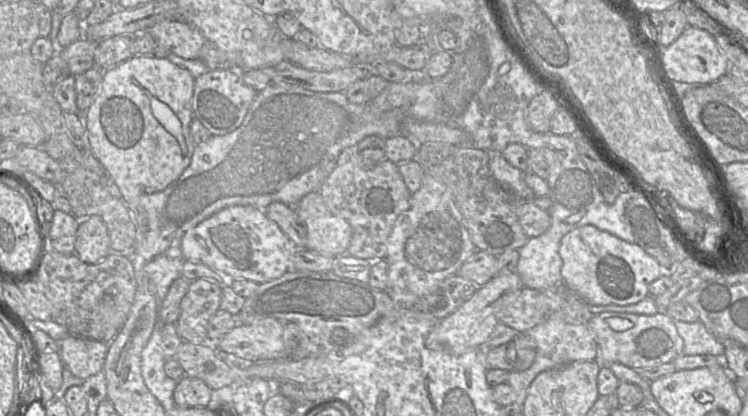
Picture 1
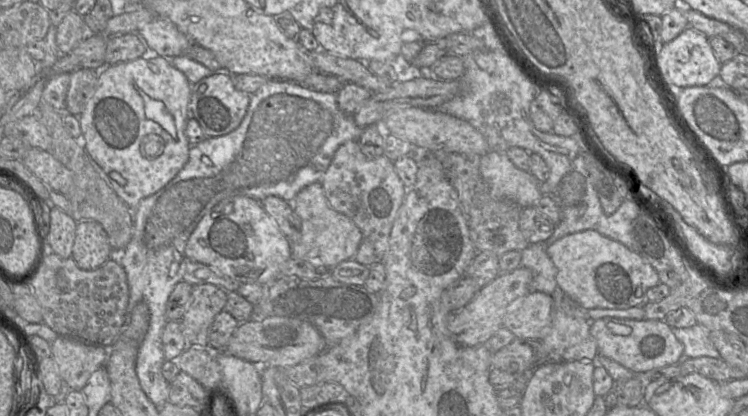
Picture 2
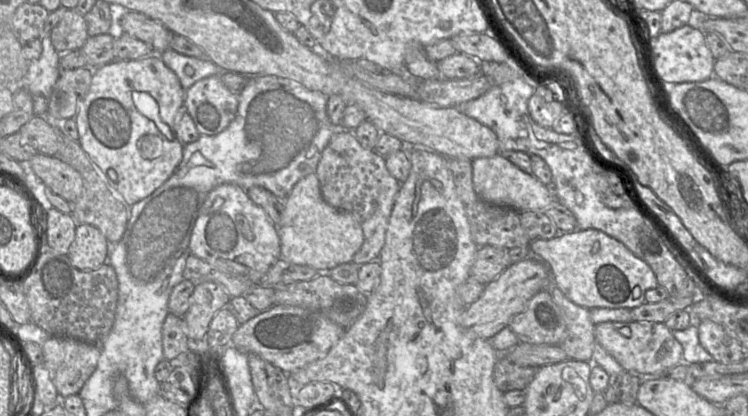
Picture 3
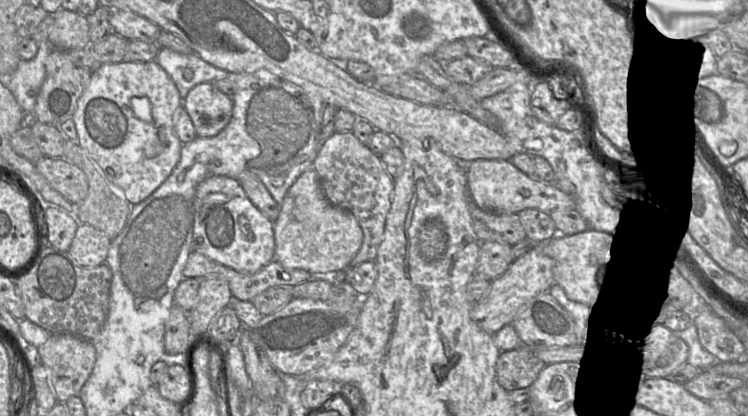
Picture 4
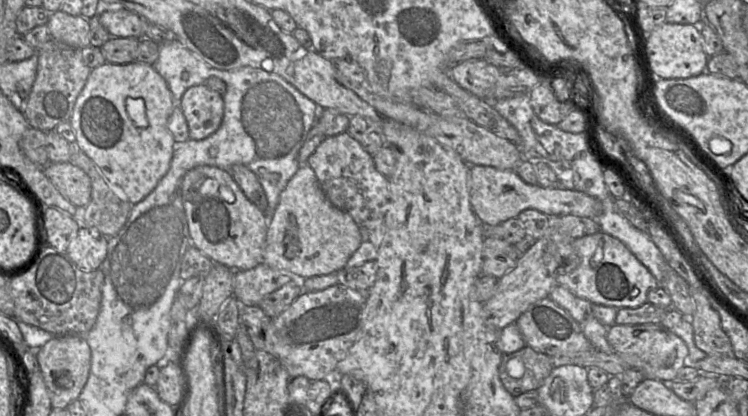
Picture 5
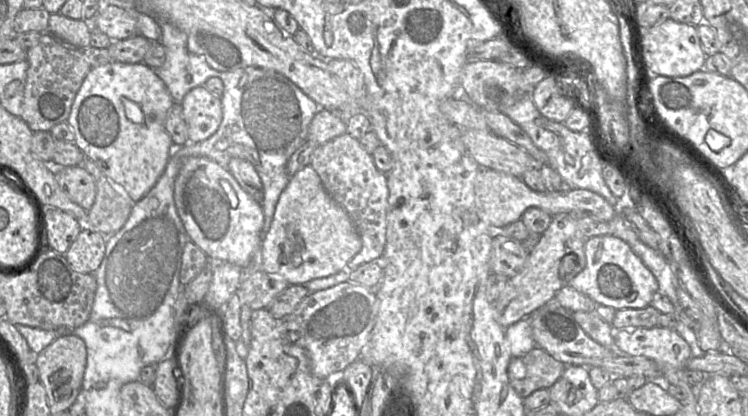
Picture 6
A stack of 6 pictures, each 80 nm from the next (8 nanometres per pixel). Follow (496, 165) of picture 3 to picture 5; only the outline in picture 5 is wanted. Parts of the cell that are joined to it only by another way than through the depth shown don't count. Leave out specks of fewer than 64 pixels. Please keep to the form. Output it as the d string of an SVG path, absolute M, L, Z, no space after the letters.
M469 165L468 190L475 215L489 225L498 225L510 218L516 218L526 209L538 210L549 217L574 215L597 218L603 212L601 201L584 192L530 185L514 170L499 170L491 166Z

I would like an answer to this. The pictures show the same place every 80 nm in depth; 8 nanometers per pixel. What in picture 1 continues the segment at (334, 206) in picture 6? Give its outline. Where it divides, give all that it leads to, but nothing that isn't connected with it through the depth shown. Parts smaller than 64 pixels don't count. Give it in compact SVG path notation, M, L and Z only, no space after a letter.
M320 191L305 195L296 212L307 228L307 249L329 257L348 253L353 228L327 207Z

